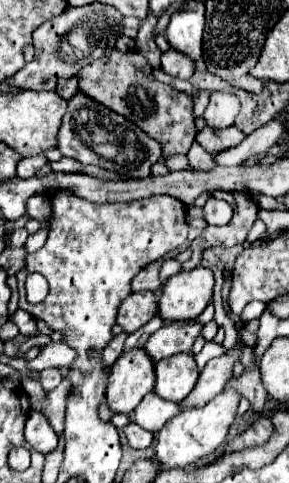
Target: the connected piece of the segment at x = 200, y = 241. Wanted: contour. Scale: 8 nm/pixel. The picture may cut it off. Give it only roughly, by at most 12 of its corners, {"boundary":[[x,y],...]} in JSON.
{"boundary":[[233,193],[237,211],[225,227],[207,227],[191,243],[183,269],[199,267],[209,247],[241,245],[257,205],[247,193]]}

